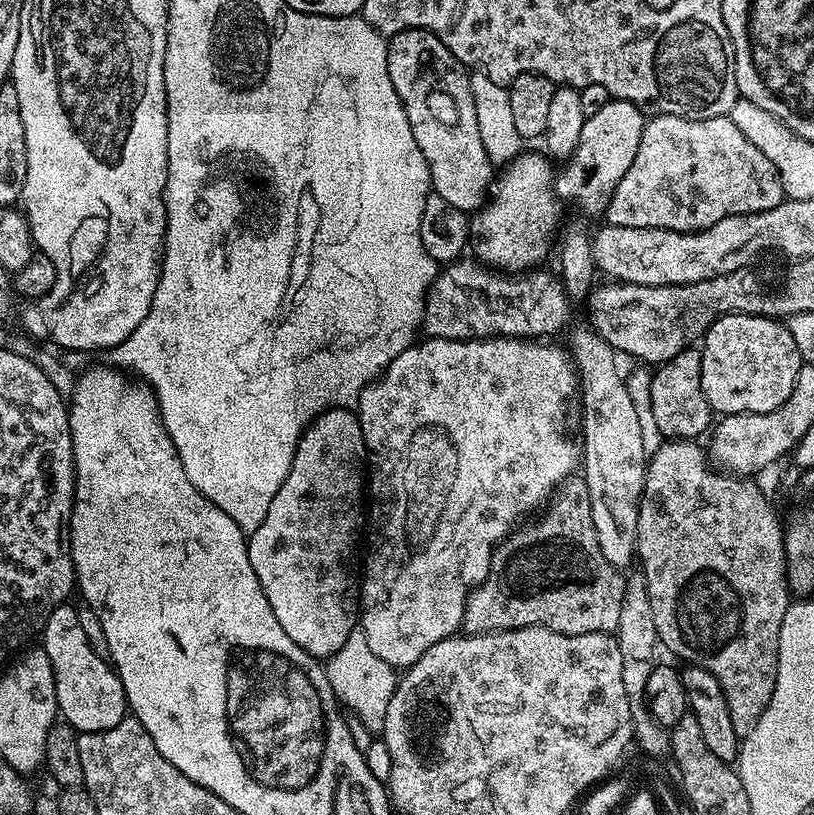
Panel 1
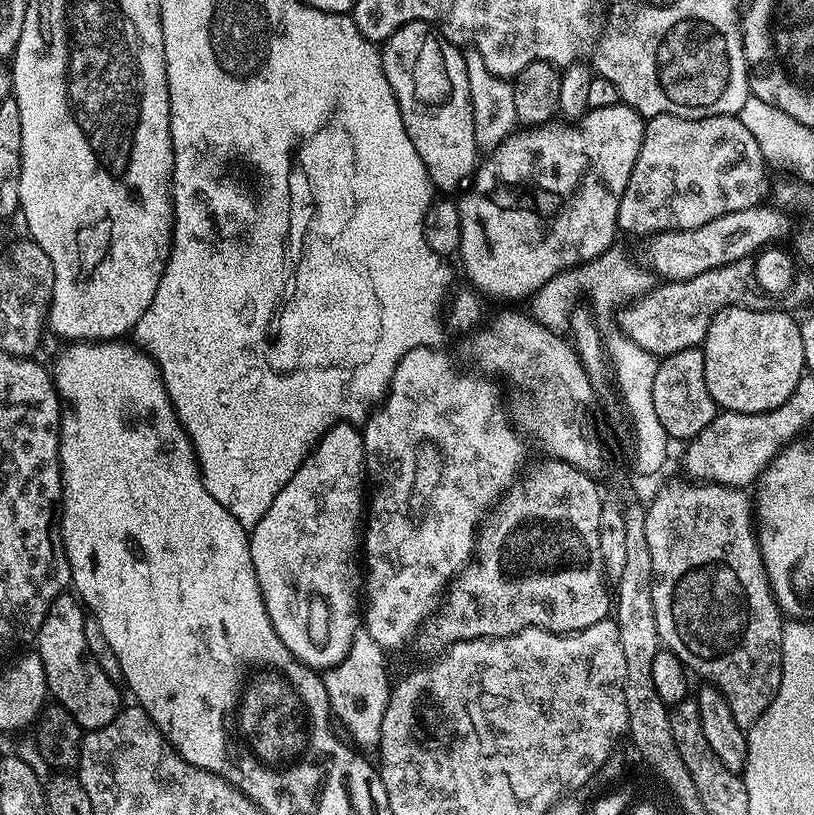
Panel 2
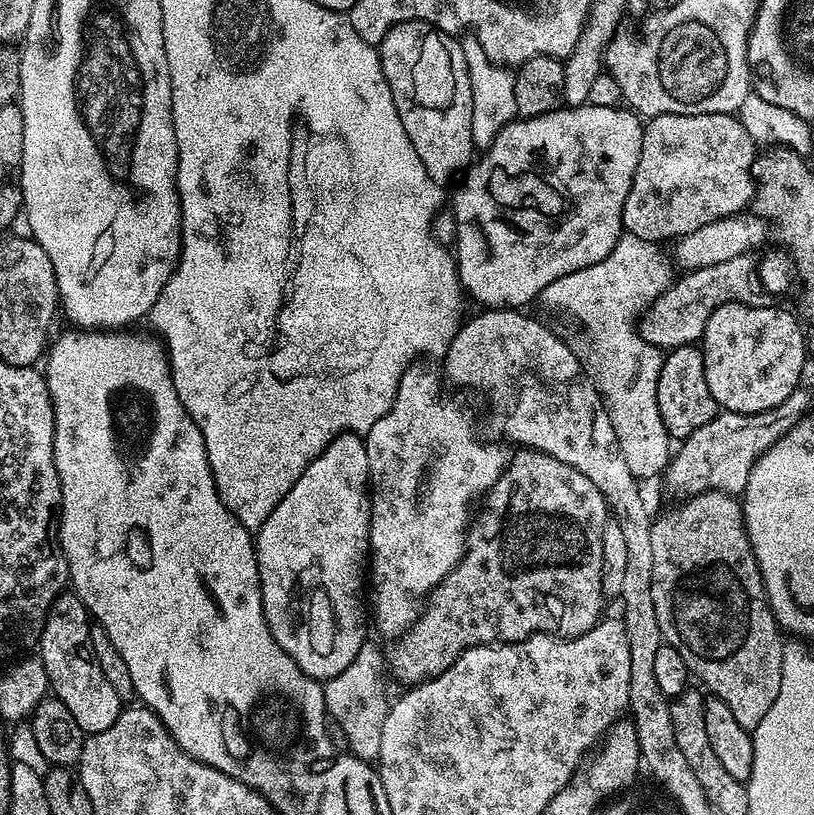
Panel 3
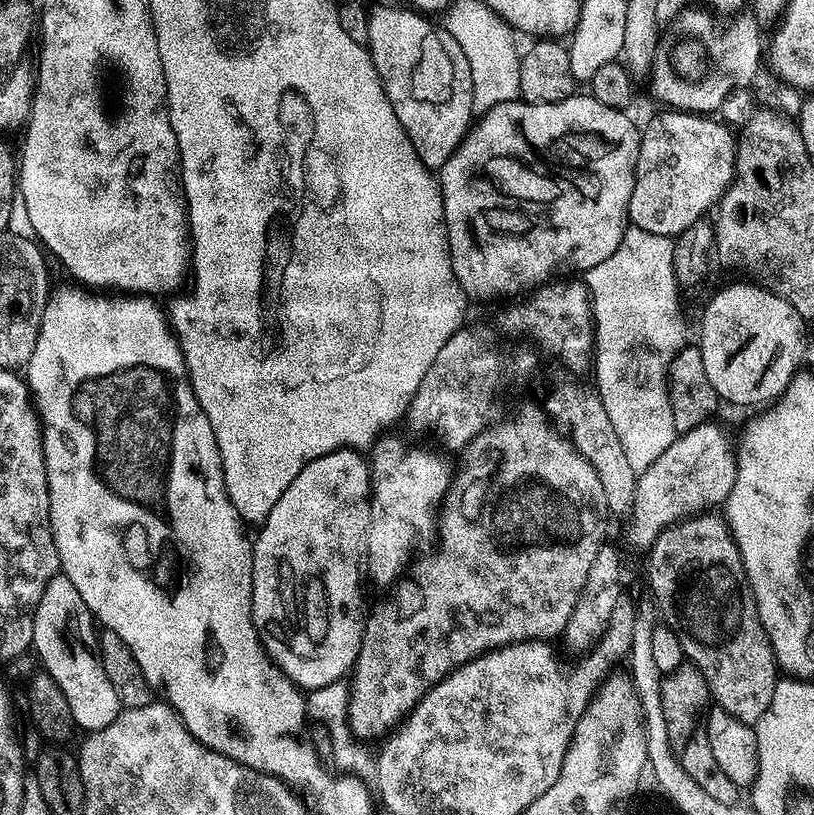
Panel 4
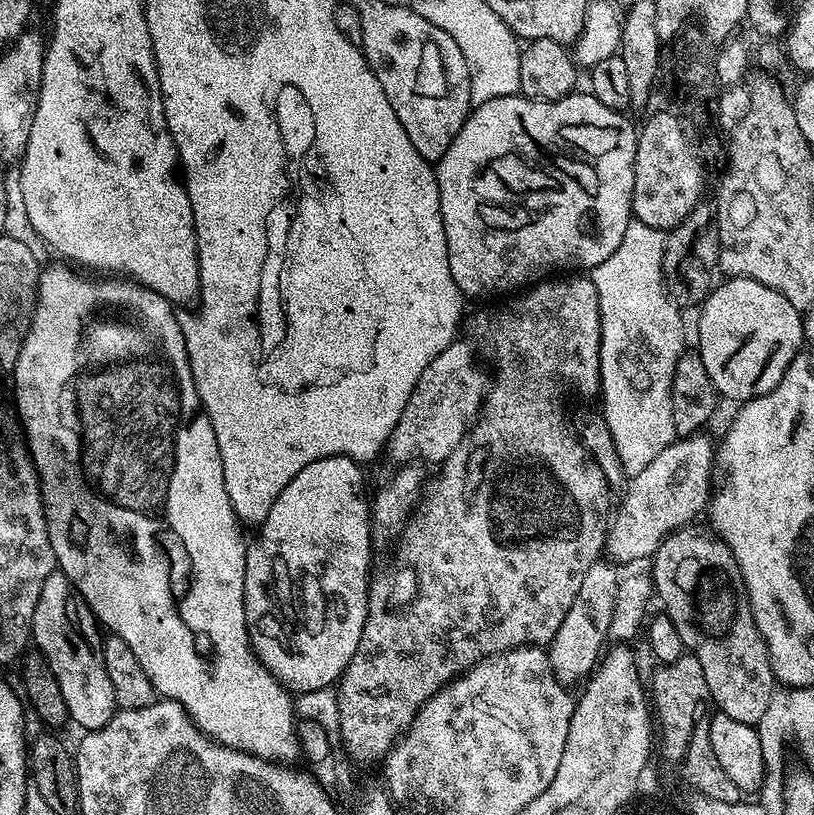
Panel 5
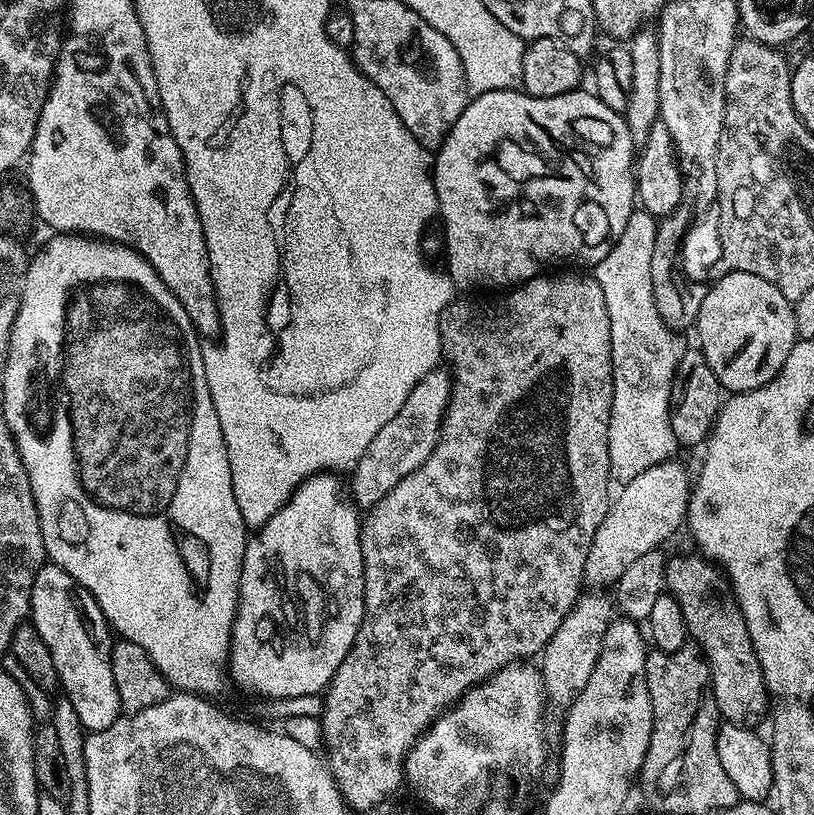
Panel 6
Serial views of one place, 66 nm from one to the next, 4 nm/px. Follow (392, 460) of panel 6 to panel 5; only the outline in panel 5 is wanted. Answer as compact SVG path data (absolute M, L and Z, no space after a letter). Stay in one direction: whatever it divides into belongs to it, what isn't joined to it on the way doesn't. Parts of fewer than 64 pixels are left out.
M453 340L442 354L438 354L438 358L434 358L434 362L430 362L430 366L426 366L426 370L422 370L422 378L418 378L406 402L406 410L402 410L402 418L398 418L386 444L386 452L404 460L400 462L442 462L458 446L458 442L462 442L479 416L484 397L488 395L490 376L480 369L472 353L473 345L465 340Z

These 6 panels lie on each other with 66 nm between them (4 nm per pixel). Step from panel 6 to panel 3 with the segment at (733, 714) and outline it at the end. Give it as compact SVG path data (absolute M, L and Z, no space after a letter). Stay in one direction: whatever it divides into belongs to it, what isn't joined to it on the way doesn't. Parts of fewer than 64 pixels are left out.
M699 492L679 503L677 508L668 508L660 517L657 515L650 530L650 550L654 550L652 593L660 635L675 643L689 673L695 679L697 676L711 695L726 702L738 726L751 730L766 718L766 710L778 698L786 640L768 604L762 574L744 525L741 501L727 492Z

